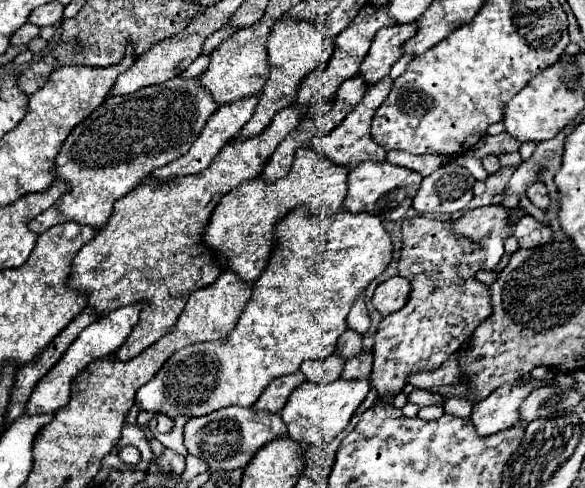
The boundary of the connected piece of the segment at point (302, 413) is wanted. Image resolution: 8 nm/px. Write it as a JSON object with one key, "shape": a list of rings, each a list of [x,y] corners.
{"shape":[[[338,380],[336,384],[328,384],[328,386],[304,382],[300,388],[292,392],[280,416],[292,440],[306,446],[324,448],[348,426],[352,414],[364,402],[368,390],[370,390],[370,380],[352,380],[352,382]]]}

